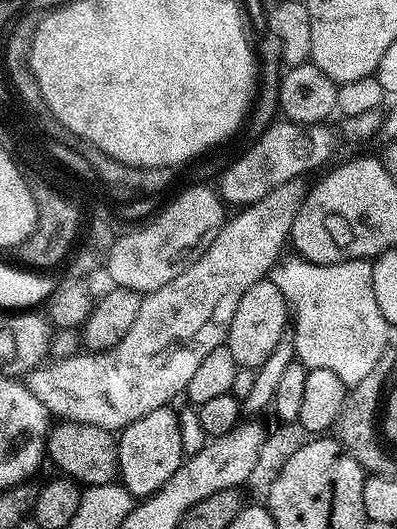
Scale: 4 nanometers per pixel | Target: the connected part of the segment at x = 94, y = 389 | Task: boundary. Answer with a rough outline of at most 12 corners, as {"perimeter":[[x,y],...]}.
{"perimeter":[[302,177],[230,215],[113,348],[25,384],[119,432],[174,403],[280,260]]}

